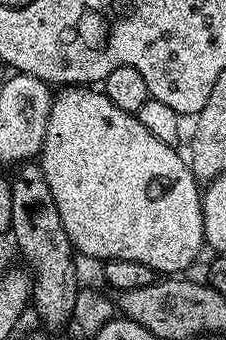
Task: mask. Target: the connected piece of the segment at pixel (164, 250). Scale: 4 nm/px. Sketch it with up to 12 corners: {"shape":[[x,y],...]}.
{"shape":[[90,85],[40,166],[75,252],[166,277],[206,242],[189,162]]}

